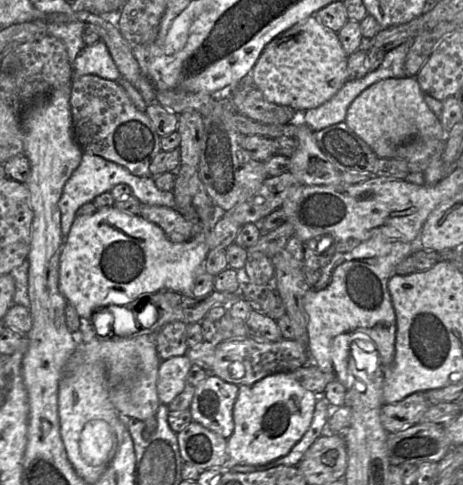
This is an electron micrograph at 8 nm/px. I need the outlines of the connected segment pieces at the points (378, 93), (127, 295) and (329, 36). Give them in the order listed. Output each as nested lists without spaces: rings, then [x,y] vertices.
[[[415,77],[388,78],[372,84],[351,103],[344,123],[379,158],[395,158],[396,148],[416,137],[447,139],[439,117],[428,107]]]
[[[115,207],[97,209],[92,215],[76,216],[60,255],[59,290],[67,302],[75,307],[78,315],[87,319],[110,305],[127,306],[138,298],[148,298],[160,291],[193,296],[195,278],[203,269],[210,251],[207,234],[198,233],[187,242],[175,243],[168,239],[158,225],[139,214],[129,214]]]
[[[310,16],[272,40],[254,65],[251,77],[256,88],[272,103],[287,106],[296,113],[316,108],[333,97],[348,80],[348,55],[338,34]]]

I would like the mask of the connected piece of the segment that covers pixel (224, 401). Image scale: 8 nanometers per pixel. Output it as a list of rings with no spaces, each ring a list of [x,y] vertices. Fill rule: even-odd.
[[[208,376],[196,388],[189,411],[192,421],[228,439],[234,431],[233,407],[239,386]]]

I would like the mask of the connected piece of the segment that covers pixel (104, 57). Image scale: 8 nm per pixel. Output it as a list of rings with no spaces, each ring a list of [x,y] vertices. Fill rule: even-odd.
[[[102,40],[83,47],[73,61],[72,67],[77,74],[92,74],[114,81],[118,81],[122,77]]]

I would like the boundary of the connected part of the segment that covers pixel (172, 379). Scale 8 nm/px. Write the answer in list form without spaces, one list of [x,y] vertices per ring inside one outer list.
[[[175,356],[161,361],[156,382],[160,404],[169,405],[183,390],[191,366],[187,356]]]

